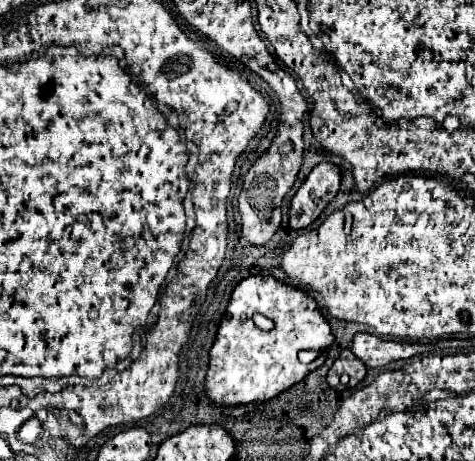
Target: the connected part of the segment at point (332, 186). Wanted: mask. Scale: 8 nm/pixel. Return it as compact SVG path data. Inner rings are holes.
M318 163L290 203L290 227L304 229L312 225L326 205L336 197L340 179L342 173L338 165Z

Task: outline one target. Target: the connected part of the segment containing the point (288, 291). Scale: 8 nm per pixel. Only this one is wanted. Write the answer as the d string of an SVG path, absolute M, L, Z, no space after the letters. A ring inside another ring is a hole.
M248 277L234 289L226 315L220 323L218 337L212 345L208 377L204 383L206 395L218 405L268 401L302 381L312 369L324 363L324 359L316 359L312 365L302 365L298 361L298 351L320 349L332 343L334 335L330 325L320 313L318 303L306 291L286 285L274 277ZM254 313L262 313L272 319L274 329L258 329L252 323Z

